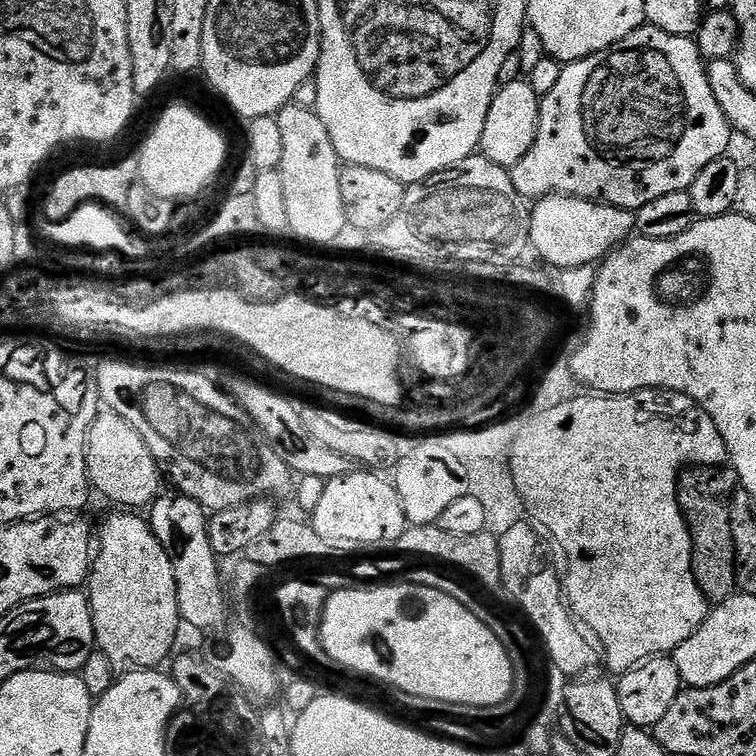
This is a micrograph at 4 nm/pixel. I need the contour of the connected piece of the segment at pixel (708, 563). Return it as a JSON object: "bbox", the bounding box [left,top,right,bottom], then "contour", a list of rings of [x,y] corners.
{"bbox":[677,468,739,604],"contour":[[[688,468],[677,480],[679,506],[692,540],[692,573],[704,596],[714,604],[727,600],[737,591],[736,548],[730,518],[731,500],[737,489],[739,480],[732,468]]]}

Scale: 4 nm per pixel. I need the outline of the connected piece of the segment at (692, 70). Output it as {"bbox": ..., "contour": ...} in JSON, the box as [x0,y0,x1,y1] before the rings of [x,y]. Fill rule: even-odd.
{"bbox":[510,26,734,214],"contour":[[[645,26],[634,30],[622,42],[610,46],[593,56],[587,56],[581,60],[575,60],[572,64],[565,64],[562,70],[562,78],[554,85],[554,90],[546,94],[540,101],[540,117],[538,118],[538,134],[534,138],[534,146],[510,170],[514,190],[522,194],[522,198],[529,202],[541,200],[544,196],[559,194],[561,196],[577,196],[583,200],[594,200],[597,204],[609,204],[615,208],[621,208],[635,214],[646,202],[654,202],[654,198],[663,198],[665,194],[678,194],[691,189],[694,178],[710,166],[718,158],[729,155],[728,147],[732,144],[734,129],[728,123],[726,114],[722,114],[722,106],[718,106],[714,94],[710,90],[706,61],[701,56],[695,39],[690,36],[678,34],[666,34],[666,30],[658,30],[651,26]]]}

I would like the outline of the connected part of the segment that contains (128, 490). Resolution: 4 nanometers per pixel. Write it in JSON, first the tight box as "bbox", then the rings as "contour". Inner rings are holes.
{"bbox":[88,410,162,510],"contour":[[[104,410],[97,415],[88,435],[88,478],[93,489],[96,488],[109,500],[124,510],[144,510],[161,495],[162,473],[150,446],[118,413]]]}

